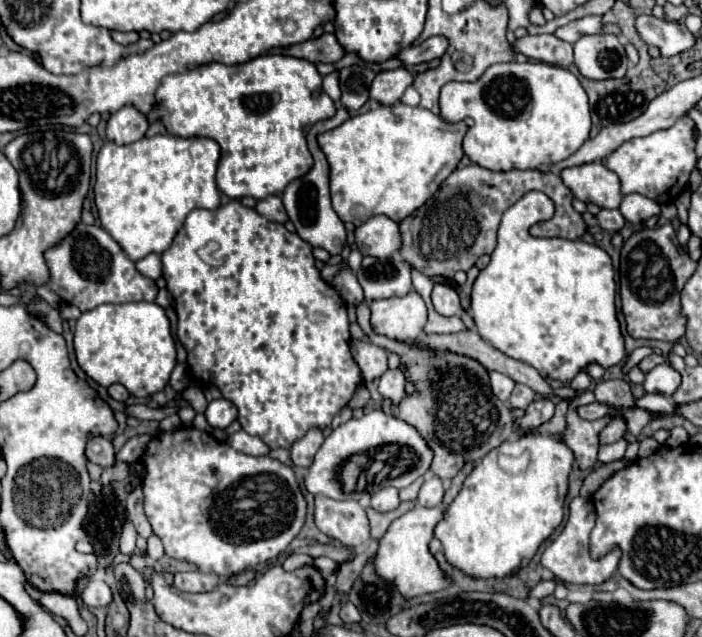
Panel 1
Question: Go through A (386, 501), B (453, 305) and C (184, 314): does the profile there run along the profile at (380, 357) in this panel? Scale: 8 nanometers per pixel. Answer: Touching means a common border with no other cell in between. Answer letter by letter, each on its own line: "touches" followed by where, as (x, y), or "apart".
A: apart
B: apart
C: touches (355, 362)

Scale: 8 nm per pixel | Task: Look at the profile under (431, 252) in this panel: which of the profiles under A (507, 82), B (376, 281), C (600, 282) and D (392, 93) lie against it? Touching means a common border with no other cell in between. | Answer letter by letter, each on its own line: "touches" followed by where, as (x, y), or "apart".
A: touches (506, 170)
B: touches (405, 260)
C: touches (535, 222)
D: apart

